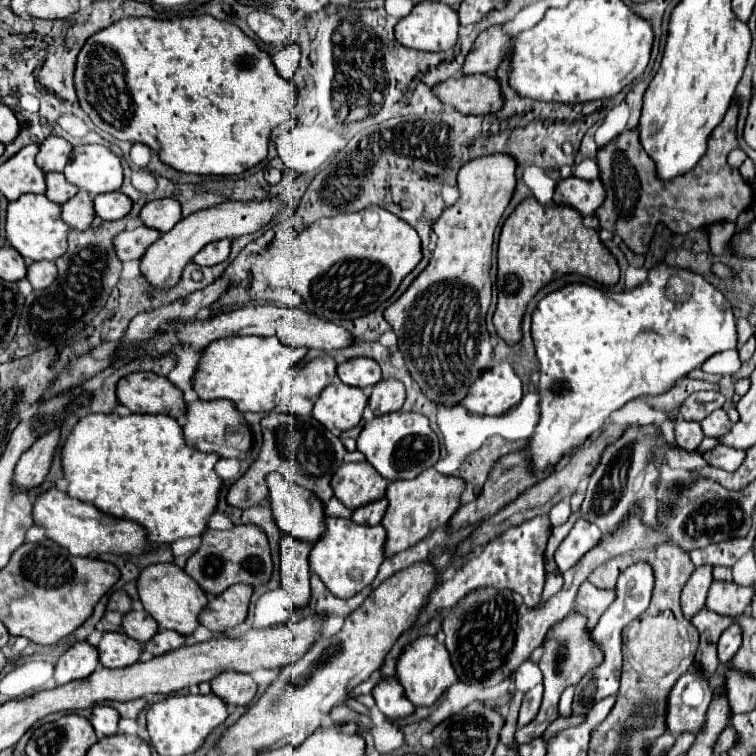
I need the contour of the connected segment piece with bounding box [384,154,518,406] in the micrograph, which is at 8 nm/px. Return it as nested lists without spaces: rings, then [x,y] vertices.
[[[510,154],[474,158],[460,168],[460,198],[454,206],[444,208],[432,224],[438,240],[430,264],[384,312],[386,322],[398,336],[408,372],[436,404],[456,406],[476,376],[490,368],[492,344],[486,330],[486,312],[492,298],[492,244],[494,230],[516,190],[516,168],[518,162]]]

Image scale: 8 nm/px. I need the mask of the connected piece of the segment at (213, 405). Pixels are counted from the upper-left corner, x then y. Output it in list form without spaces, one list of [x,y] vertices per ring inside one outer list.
[[[196,400],[196,402],[188,404],[184,436],[198,450],[216,452],[222,458],[244,458],[244,456],[248,456],[250,444],[252,444],[252,436],[250,436],[250,430],[242,418],[242,414],[228,400],[212,400],[212,402]]]

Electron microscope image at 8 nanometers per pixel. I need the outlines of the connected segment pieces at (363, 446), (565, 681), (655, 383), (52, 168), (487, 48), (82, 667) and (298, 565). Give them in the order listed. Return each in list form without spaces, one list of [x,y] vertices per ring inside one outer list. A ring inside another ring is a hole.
[[[390,412],[384,416],[376,416],[362,428],[358,436],[358,450],[366,456],[366,460],[386,478],[386,480],[402,480],[416,478],[426,468],[434,466],[440,458],[440,442],[432,432],[428,418],[418,412]]]
[[[572,612],[566,620],[562,620],[560,624],[556,624],[550,632],[548,638],[544,642],[544,654],[538,662],[542,674],[544,674],[544,700],[540,706],[540,712],[536,714],[536,718],[524,726],[516,730],[516,742],[518,744],[526,744],[532,738],[538,738],[544,734],[544,730],[550,726],[550,722],[554,722],[558,718],[558,700],[560,694],[572,686],[578,684],[580,678],[592,668],[596,666],[596,662],[600,662],[600,650],[596,650],[596,646],[592,646],[592,638],[590,632],[586,630],[586,622],[584,616]]]
[[[656,264],[648,272],[648,280],[632,292],[616,294],[614,290],[590,284],[566,284],[564,288],[544,296],[532,314],[532,340],[540,362],[540,422],[528,452],[534,470],[558,464],[566,454],[578,450],[592,434],[598,434],[606,418],[638,396],[656,396],[674,386],[678,378],[700,368],[710,356],[736,350],[736,318],[730,302],[690,270]]]
[[[48,136],[40,144],[40,152],[36,156],[36,164],[42,168],[42,172],[62,172],[70,158],[70,142],[60,136]]]
[[[500,24],[490,26],[476,38],[476,44],[472,46],[466,58],[464,74],[492,74],[494,76],[500,62],[506,60],[506,48],[510,52],[512,38],[502,30]]]
[[[76,642],[70,650],[66,650],[58,664],[54,678],[58,684],[68,684],[72,680],[88,678],[98,666],[98,650],[88,642]]]
[[[282,534],[280,538],[280,560],[282,560],[282,588],[290,596],[292,604],[306,606],[308,604],[308,578],[310,578],[310,566],[308,566],[308,550],[312,544],[302,542],[298,538],[292,538],[288,534]]]

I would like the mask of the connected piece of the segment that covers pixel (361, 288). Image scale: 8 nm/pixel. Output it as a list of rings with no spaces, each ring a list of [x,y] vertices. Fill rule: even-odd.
[[[370,206],[362,212],[338,214],[336,218],[320,218],[300,236],[296,236],[284,250],[278,252],[268,264],[268,284],[272,288],[290,288],[304,298],[308,312],[330,320],[352,320],[370,314],[384,304],[422,260],[420,236],[402,218],[390,214],[380,206]]]

